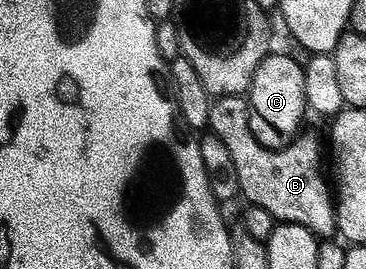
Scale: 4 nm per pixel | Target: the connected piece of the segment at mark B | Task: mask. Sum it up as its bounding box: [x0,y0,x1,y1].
[209,97,339,240]

